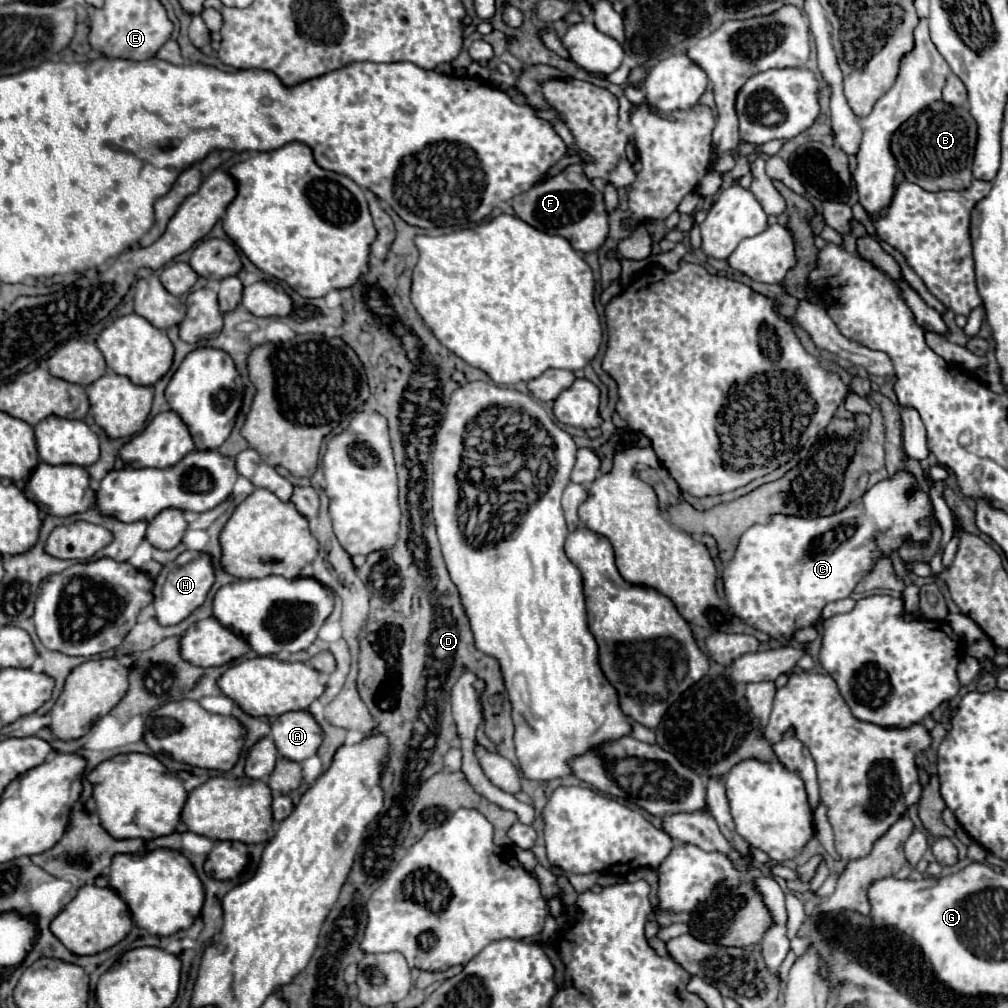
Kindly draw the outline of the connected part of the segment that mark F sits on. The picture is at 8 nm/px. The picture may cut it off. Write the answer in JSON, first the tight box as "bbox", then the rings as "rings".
{"bbox":[512,175,608,253],"rings":[[[564,175],[552,177],[544,183],[536,183],[524,195],[516,195],[516,199],[512,199],[512,207],[516,217],[526,221],[534,229],[550,235],[560,235],[568,239],[576,251],[582,253],[596,251],[608,235],[608,213],[604,207],[604,195],[588,179],[570,183]]]}

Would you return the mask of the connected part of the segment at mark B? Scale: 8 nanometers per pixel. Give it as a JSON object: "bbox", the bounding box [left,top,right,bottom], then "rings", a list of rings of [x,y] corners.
{"bbox":[892,101,976,191],"rings":[[[944,101],[910,117],[892,137],[892,153],[906,181],[926,191],[960,191],[972,183],[972,157],[976,147],[976,121],[964,107],[952,107]]]}

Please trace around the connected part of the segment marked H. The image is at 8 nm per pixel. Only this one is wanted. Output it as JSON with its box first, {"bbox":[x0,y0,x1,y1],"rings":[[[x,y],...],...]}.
{"bbox":[152,551,214,625],"rings":[[[184,551],[180,553],[164,573],[154,579],[152,587],[152,607],[156,611],[156,621],[160,625],[176,625],[186,619],[196,607],[200,607],[214,583],[214,569],[210,565],[210,557],[200,551]]]}

